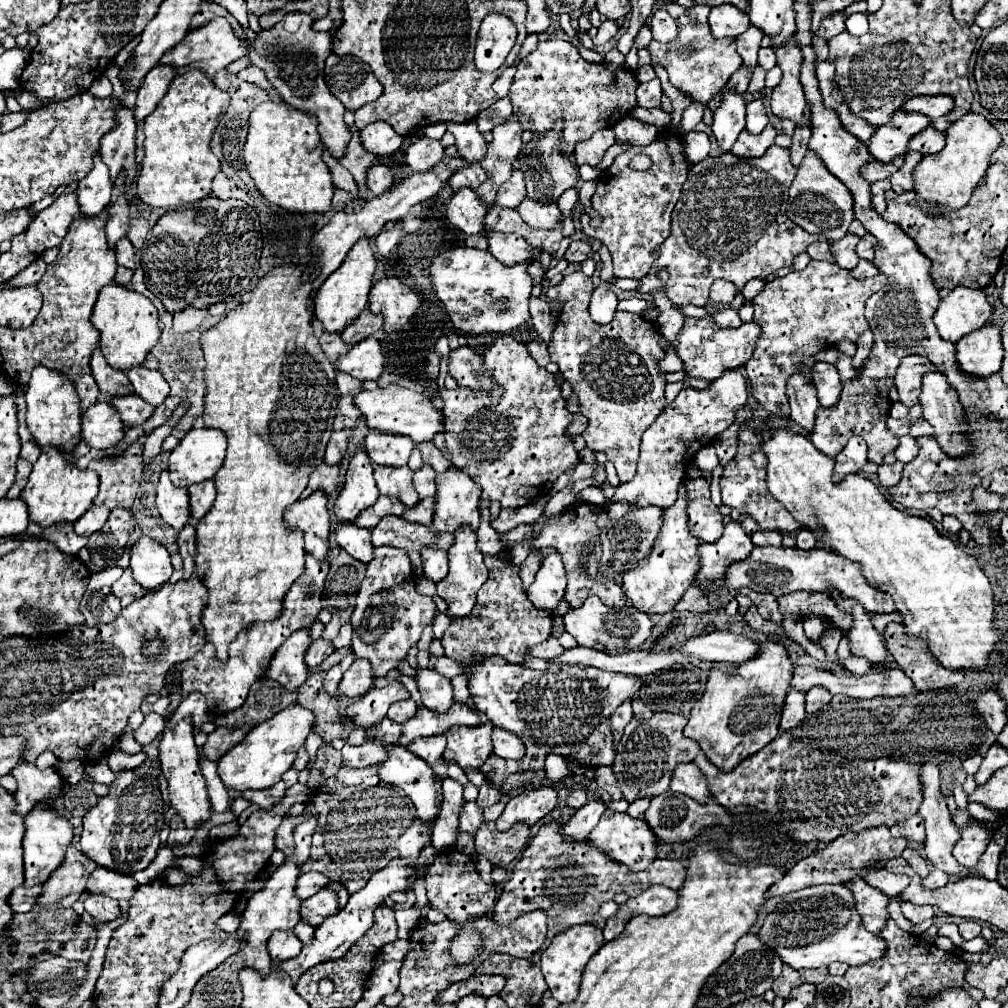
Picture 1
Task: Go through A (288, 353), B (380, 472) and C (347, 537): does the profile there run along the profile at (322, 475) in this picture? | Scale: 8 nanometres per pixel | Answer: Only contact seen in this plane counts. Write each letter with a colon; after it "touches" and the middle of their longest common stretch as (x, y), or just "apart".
A: touches (309, 477)
B: apart
C: apart

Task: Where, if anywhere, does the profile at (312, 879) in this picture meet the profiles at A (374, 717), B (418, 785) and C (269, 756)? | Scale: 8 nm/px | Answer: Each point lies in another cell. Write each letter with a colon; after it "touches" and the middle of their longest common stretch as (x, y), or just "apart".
A: apart
B: apart
C: apart

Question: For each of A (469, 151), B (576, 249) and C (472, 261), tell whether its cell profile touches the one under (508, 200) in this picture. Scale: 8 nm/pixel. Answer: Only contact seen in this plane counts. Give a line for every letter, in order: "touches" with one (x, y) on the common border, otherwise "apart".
A: apart
B: apart
C: apart

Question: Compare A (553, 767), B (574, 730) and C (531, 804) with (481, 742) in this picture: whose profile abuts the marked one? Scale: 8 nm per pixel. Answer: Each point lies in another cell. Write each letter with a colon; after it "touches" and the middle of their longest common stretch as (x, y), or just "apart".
A: apart
B: touches (485, 760)
C: apart

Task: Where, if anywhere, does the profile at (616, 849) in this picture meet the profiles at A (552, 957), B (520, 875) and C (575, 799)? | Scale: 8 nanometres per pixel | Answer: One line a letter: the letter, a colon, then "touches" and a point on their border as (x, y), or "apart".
A: apart
B: touches (613, 859)
C: apart

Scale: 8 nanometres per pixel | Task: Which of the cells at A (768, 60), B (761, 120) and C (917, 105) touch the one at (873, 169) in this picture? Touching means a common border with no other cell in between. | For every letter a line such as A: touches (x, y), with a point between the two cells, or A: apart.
A: apart
B: apart
C: apart

